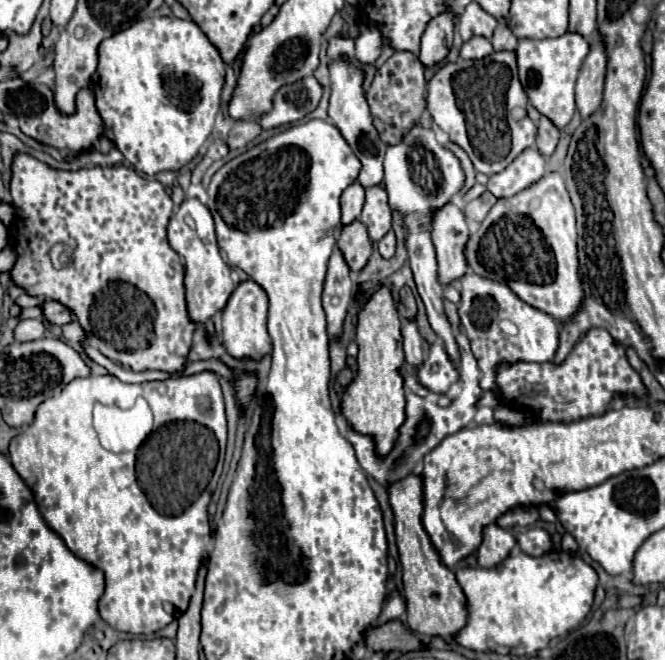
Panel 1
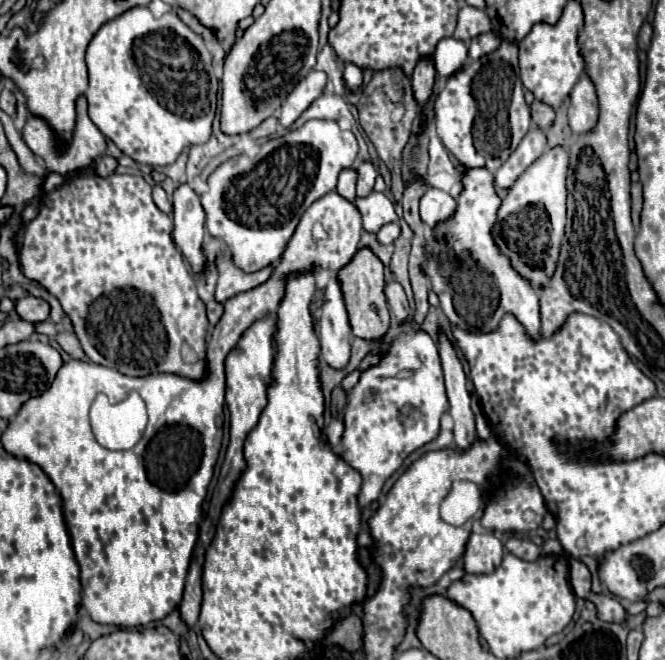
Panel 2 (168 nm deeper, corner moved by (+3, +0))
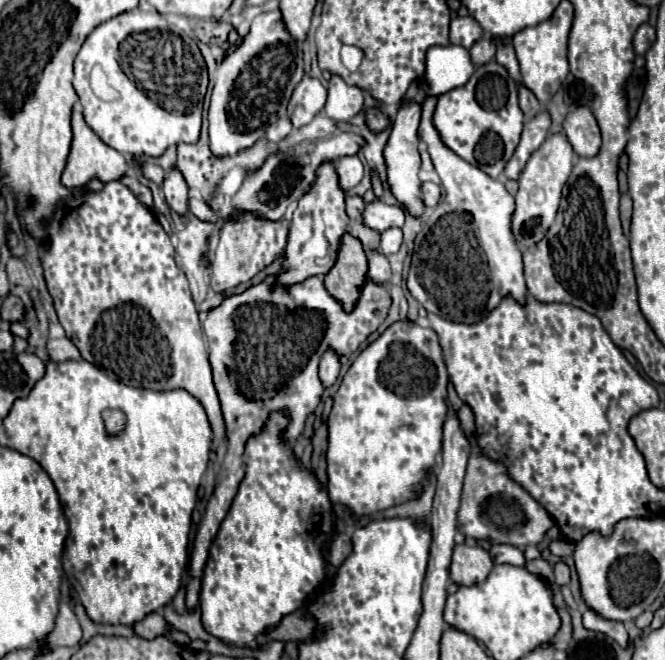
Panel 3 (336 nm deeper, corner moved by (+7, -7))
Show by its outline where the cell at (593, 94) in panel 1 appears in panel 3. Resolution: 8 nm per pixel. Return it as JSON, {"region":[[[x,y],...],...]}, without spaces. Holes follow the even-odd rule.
{"region":[[[578,107],[564,121],[564,133],[580,157],[594,157],[600,151],[600,129],[588,107]]]}

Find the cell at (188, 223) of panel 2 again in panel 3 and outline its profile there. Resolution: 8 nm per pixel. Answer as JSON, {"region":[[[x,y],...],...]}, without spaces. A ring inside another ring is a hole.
{"region":[[[176,167],[166,173],[164,183],[162,183],[162,191],[164,191],[168,205],[176,213],[184,215],[188,211],[188,185]]]}

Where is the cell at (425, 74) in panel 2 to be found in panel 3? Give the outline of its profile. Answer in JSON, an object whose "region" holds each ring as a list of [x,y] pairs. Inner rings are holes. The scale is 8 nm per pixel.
{"region":[[[410,103],[402,105],[394,123],[392,131],[388,137],[388,143],[384,147],[384,163],[386,163],[386,181],[392,191],[392,195],[408,209],[412,217],[422,217],[426,205],[420,195],[420,179],[418,179],[418,169],[420,169],[420,153],[418,153],[418,123],[420,123],[420,105]]]}

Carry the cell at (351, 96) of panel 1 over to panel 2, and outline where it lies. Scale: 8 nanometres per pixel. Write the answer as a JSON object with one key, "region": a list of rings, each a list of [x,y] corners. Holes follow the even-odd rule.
{"region":[[[362,160],[362,162],[356,164],[356,172],[358,172],[358,188],[356,188],[356,194],[358,196],[370,194],[372,188],[374,188],[374,180],[378,176],[378,168],[370,160]]]}

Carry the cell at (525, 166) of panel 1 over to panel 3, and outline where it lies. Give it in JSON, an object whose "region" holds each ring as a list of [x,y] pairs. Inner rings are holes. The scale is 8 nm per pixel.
{"region":[[[540,111],[540,115],[532,117],[530,121],[524,123],[524,131],[522,131],[522,139],[514,151],[514,157],[508,161],[504,173],[510,179],[518,179],[518,175],[522,173],[528,157],[544,143],[544,139],[548,137],[548,127],[550,127],[550,113],[548,111]]]}

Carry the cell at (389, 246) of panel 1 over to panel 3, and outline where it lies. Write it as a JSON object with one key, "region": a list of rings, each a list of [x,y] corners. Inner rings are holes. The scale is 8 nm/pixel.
{"region":[[[388,229],[382,233],[382,239],[380,239],[380,251],[384,255],[392,255],[392,253],[398,253],[402,245],[402,229]]]}

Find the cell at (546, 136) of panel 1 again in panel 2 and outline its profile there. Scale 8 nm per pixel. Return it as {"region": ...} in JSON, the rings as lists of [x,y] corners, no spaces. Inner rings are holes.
{"region":[[[534,100],[534,104],[530,106],[530,110],[532,110],[532,120],[534,120],[534,124],[536,124],[540,130],[546,132],[546,130],[554,124],[554,116],[556,116],[556,114],[554,114],[554,110],[552,110],[550,106]]]}

